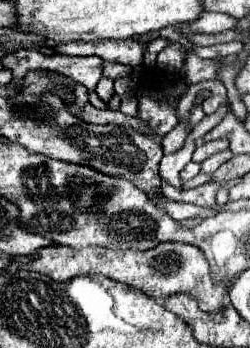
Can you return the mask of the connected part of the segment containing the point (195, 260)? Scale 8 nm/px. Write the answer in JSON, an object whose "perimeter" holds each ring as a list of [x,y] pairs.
{"perimeter":[[[163,242],[151,250],[111,250],[111,248],[85,248],[85,250],[71,250],[67,246],[45,246],[43,250],[35,252],[33,270],[41,272],[55,282],[69,282],[75,276],[85,274],[103,274],[111,280],[127,284],[131,288],[141,290],[151,298],[167,298],[171,294],[189,294],[197,300],[203,312],[217,312],[223,308],[225,296],[231,288],[229,286],[213,286],[209,264],[203,252],[191,244],[183,242]]]}

